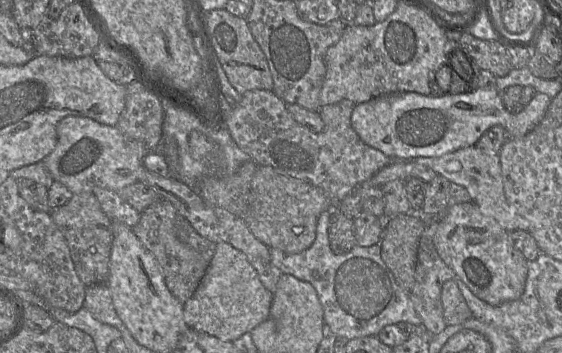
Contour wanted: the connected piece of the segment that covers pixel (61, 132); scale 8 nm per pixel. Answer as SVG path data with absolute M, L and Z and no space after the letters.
M67 116L65 118L63 118L57 125L57 144L56 144L56 147L55 149L46 157L44 158L44 160L42 161L45 166L47 167L47 169L49 170L52 178L54 179L54 181L58 181L60 182L61 184L63 184L64 186L66 186L74 195L76 194L81 194L81 193L85 193L85 192L93 192L94 188L95 187L101 187L101 188L106 188L106 189L110 189L110 190L113 190L113 191L119 191L121 190L122 188L126 187L126 186L129 186L129 185L132 185L136 182L139 181L139 169L141 167L144 167L143 166L143 159L145 157L145 155L149 152L149 151L154 151L154 150L148 150L148 148L146 147L146 145L141 142L141 141L136 141L136 140L132 140L132 139L129 139L127 138L119 129L117 126L108 126L108 125L103 125L103 124L100 124L98 122L96 122L95 120L93 119L90 119L90 118L87 118L87 117L76 117L76 116Z

